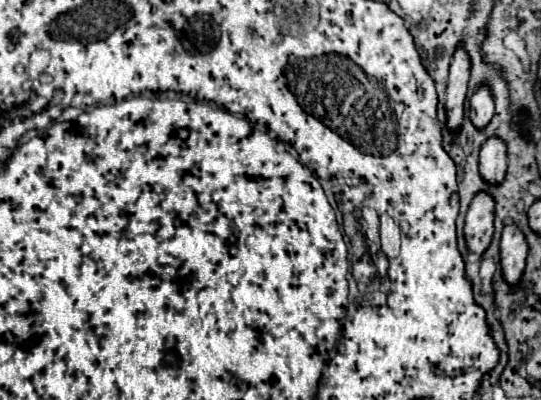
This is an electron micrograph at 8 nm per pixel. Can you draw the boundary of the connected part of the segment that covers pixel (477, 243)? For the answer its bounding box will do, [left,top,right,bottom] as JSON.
[464,191,494,255]

